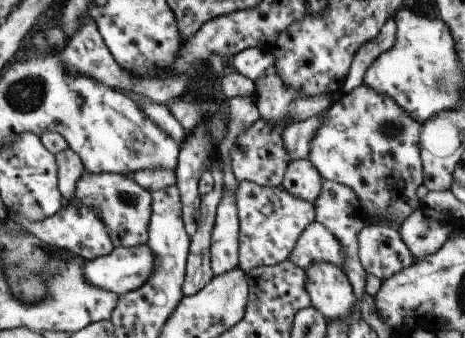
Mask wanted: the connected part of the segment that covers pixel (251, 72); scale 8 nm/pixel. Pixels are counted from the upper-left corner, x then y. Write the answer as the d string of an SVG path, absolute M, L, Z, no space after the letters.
M249 47L230 58L236 77L252 83L274 66L274 56L270 49Z

